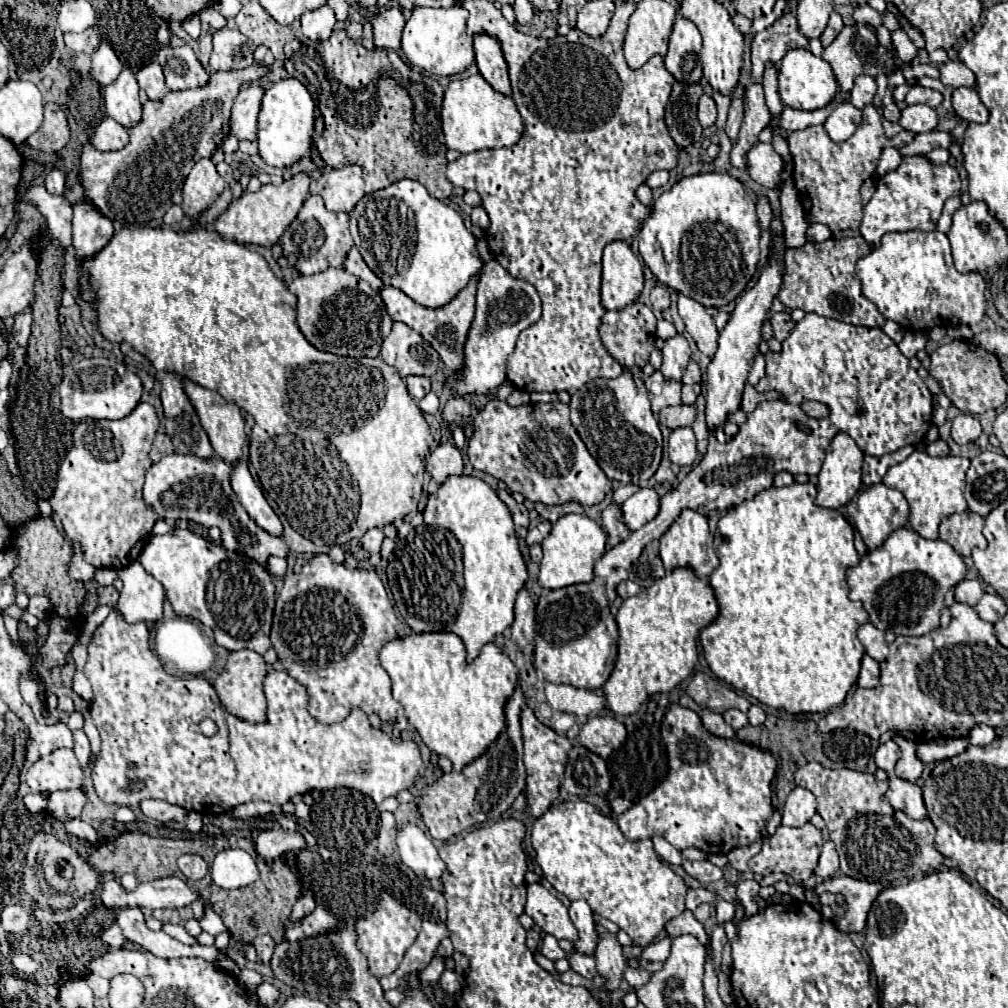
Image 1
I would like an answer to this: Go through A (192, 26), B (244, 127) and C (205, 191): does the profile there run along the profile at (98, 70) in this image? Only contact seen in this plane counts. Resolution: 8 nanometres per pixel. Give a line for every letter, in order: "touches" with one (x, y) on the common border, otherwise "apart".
A: apart
B: apart
C: apart

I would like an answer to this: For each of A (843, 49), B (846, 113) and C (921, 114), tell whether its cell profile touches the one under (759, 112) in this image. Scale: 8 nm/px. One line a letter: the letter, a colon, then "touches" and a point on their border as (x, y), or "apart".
A: apart
B: apart
C: apart

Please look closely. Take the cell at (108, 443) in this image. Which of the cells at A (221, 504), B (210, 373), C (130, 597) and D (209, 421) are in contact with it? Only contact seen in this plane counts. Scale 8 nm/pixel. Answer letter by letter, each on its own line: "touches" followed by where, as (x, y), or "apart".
A: touches (143, 497)
B: apart
C: touches (128, 564)
D: apart

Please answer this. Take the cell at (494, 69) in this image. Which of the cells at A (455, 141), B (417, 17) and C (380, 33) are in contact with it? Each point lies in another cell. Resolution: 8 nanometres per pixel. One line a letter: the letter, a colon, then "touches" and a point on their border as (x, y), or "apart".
A: touches (492, 86)
B: touches (473, 49)
C: apart

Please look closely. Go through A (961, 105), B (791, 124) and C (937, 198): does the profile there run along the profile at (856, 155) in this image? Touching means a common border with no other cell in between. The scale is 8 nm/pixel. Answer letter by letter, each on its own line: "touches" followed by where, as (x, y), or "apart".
A: apart
B: touches (807, 126)
C: touches (863, 216)

